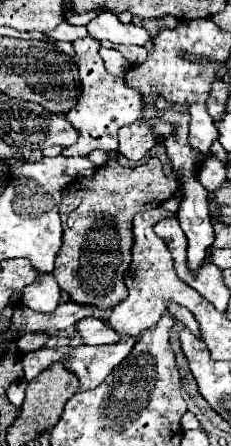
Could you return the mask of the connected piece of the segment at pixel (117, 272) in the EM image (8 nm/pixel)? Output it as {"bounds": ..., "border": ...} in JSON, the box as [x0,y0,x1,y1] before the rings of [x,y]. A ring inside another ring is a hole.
{"bounds":[52,152,178,310],"border":[[[110,152],[104,166],[94,176],[78,178],[62,192],[62,248],[52,270],[62,290],[78,304],[96,304],[106,310],[126,296],[124,272],[132,260],[132,218],[144,208],[156,208],[178,190],[178,182],[162,172],[160,160],[154,156],[142,166],[126,168],[118,160],[118,152]]]}

